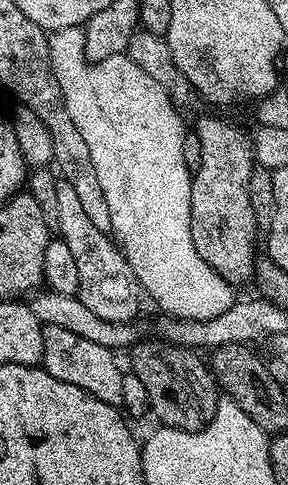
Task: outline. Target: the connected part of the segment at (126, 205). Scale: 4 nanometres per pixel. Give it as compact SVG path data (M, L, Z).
M84 27L64 28L52 33L49 36L49 57L51 58L51 70L61 87L63 102L67 106L67 114L71 114L71 118L75 118L75 126L79 126L79 134L83 134L83 139L87 141L87 147L91 150L91 162L95 162L95 174L99 178L99 186L103 186L103 195L107 198L107 210L111 210L111 229L115 233L116 239L123 245L123 251L129 258L133 273L137 276L138 285L144 291L145 288L149 291L150 298L161 307L160 311L164 315L176 316L178 320L210 320L214 316L226 312L235 303L234 285L227 283L214 268L207 266L207 262L203 262L203 258L199 258L199 250L195 250L195 242L191 236L191 186L193 185L193 178L191 170L183 158L185 136L183 131L181 132L182 113L177 105L169 99L163 86L159 86L159 82L155 82L155 78L143 74L143 70L139 70L139 66L135 66L135 62L131 62L128 55L112 56L97 64L89 63L89 59L85 57Z

